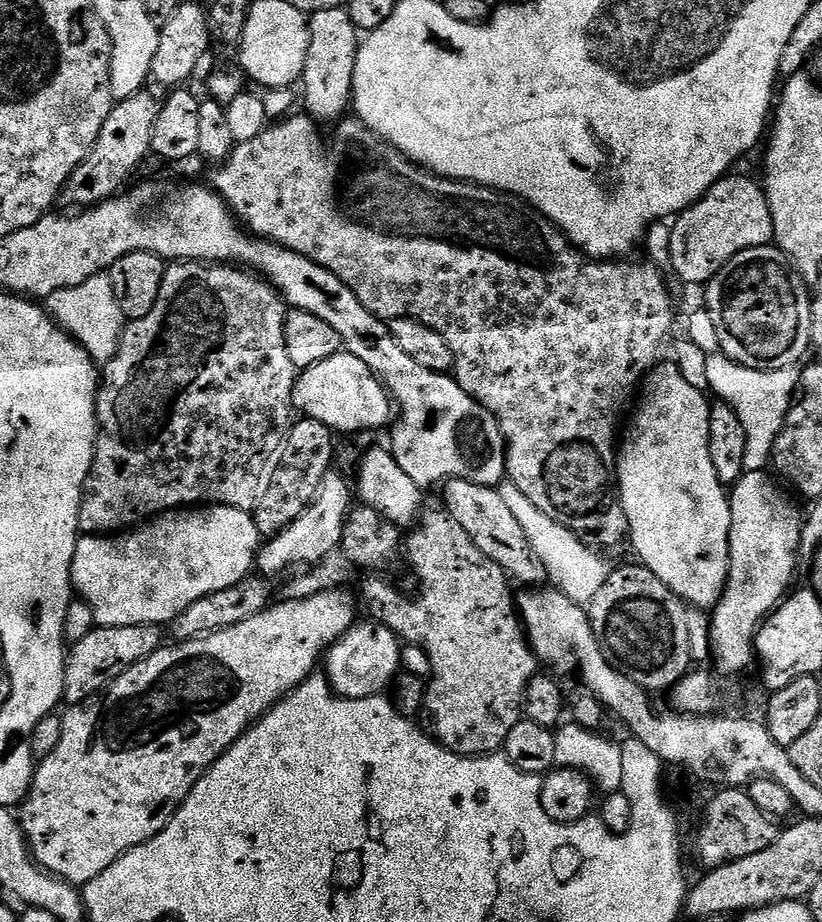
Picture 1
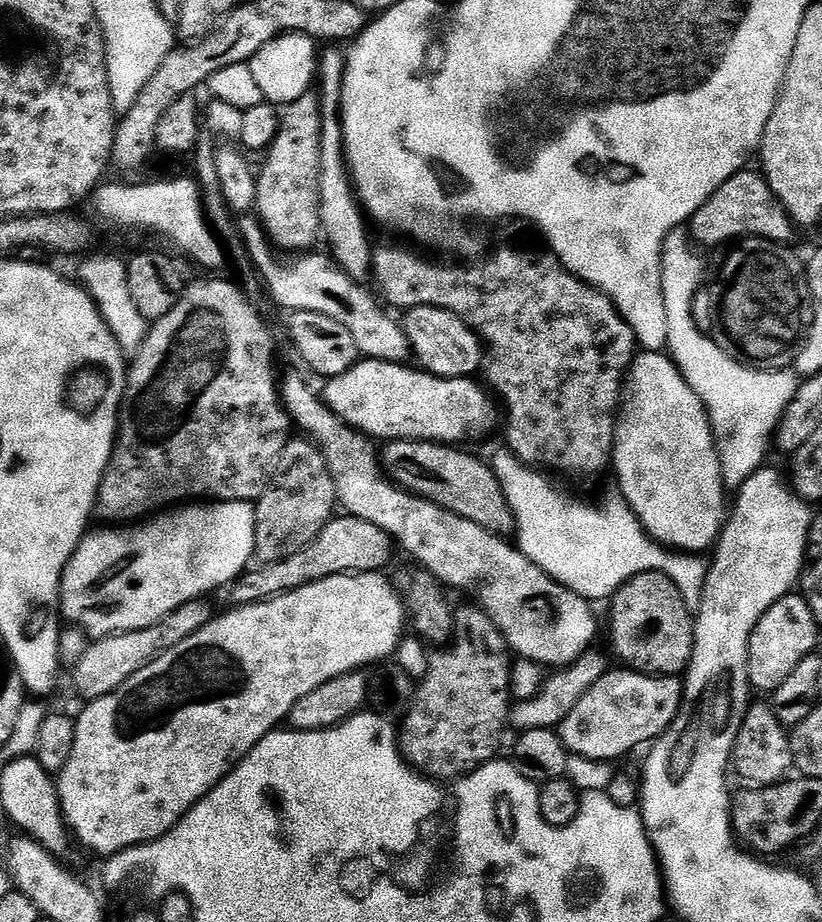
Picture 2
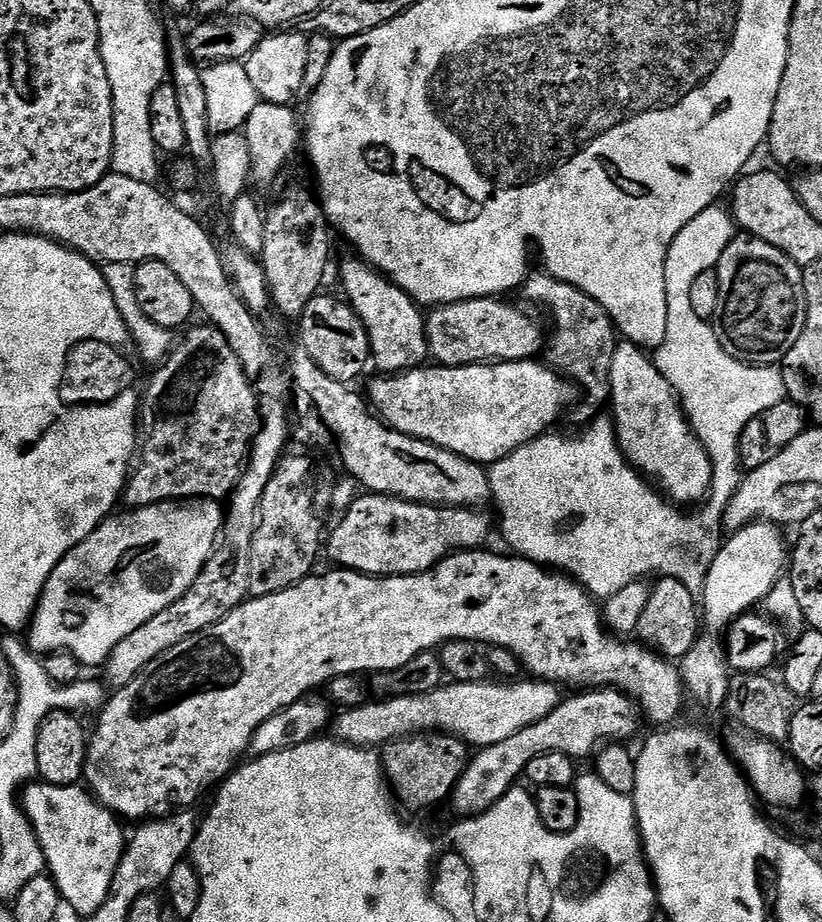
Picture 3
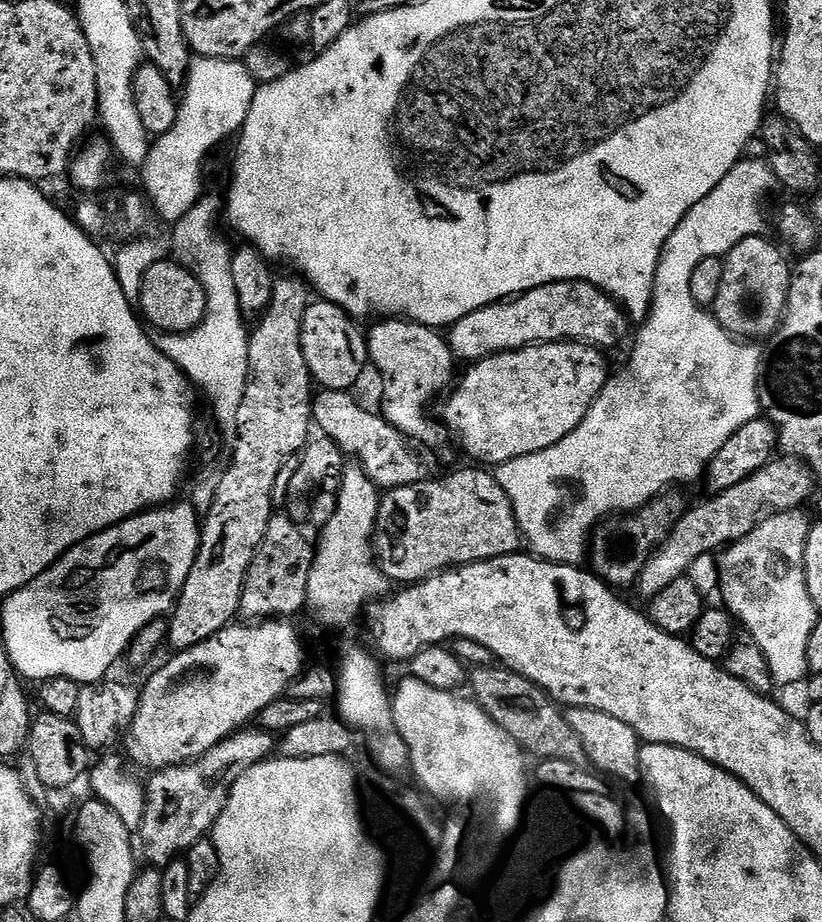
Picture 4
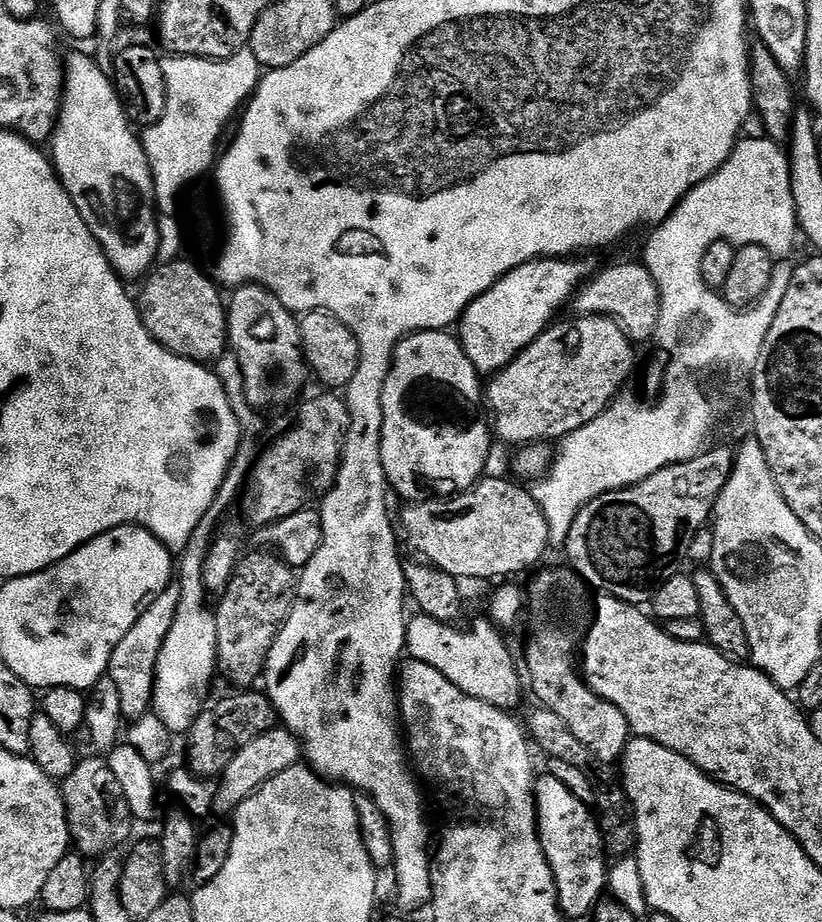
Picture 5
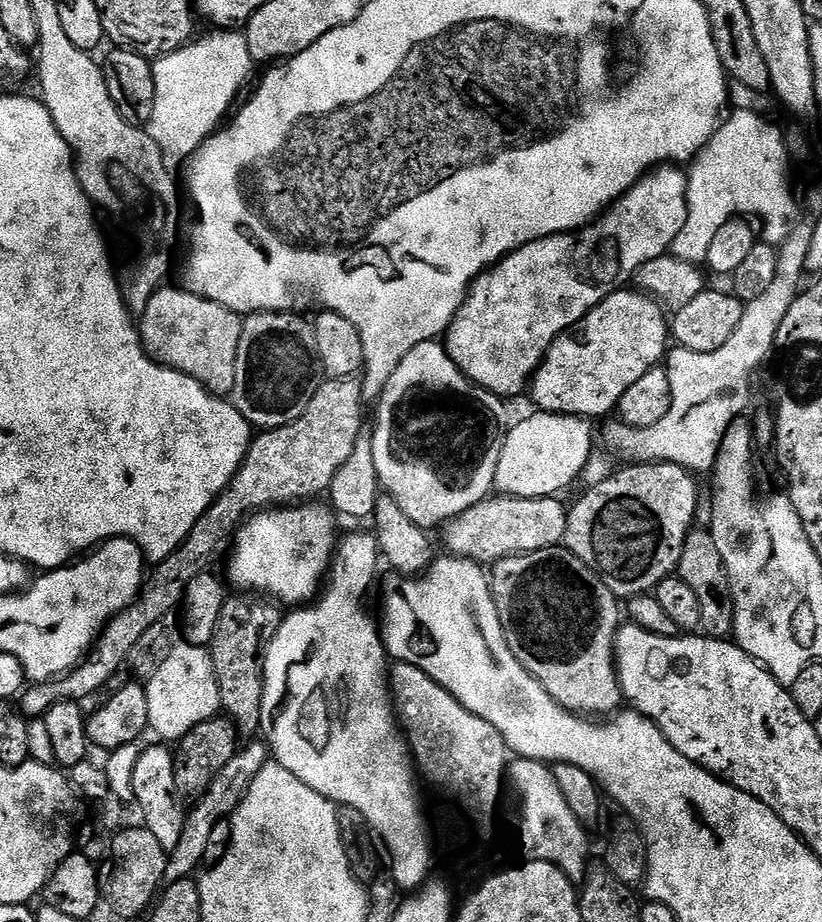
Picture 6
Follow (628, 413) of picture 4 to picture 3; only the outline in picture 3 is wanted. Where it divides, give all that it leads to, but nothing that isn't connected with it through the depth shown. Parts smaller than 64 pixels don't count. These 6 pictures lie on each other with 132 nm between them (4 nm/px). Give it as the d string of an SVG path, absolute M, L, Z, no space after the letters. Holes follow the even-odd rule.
M719 203L711 204L706 210L702 210L702 214L698 214L698 218L694 218L690 222L686 222L686 226L682 226L682 230L678 230L678 234L674 238L674 242L670 246L670 250L666 254L666 338L662 342L662 346L655 349L654 359L658 370L666 378L666 382L670 382L670 386L676 392L676 398L680 402L681 408L691 417L690 423L692 431L702 442L702 446L707 452L712 464L712 487L713 491L724 490L721 500L709 499L707 502L701 503L699 507L687 516L687 511L681 510L677 505L669 502L645 477L641 476L635 468L629 464L628 459L624 456L623 450L616 443L616 425L611 419L596 418L587 425L588 428L581 434L577 440L563 440L560 436L552 436L553 434L545 434L539 436L537 440L532 440L526 446L522 446L518 450L514 450L506 458L502 458L497 464L491 465L487 469L488 481L492 487L491 499L496 500L496 504L500 507L500 520L498 516L498 524L504 527L504 536L508 539L508 544L515 555L525 560L535 560L537 564L547 566L552 570L559 570L561 573L573 577L577 584L581 584L586 591L594 598L607 598L618 594L618 590L622 590L625 586L630 586L630 582L635 580L644 580L652 578L659 574L661 577L672 576L676 580L681 580L690 591L699 593L702 588L702 576L696 573L696 547L703 540L708 540L712 536L712 531L717 527L721 527L724 521L724 511L728 505L727 500L734 498L734 494L738 490L742 479L742 469L740 466L740 435L742 430L746 430L746 426L754 418L758 418L758 414L762 414L762 410L770 410L770 406L774 406L779 400L785 399L784 391L784 372L776 366L753 366L745 364L743 360L736 360L730 353L724 349L719 338L716 336L716 329L711 323L702 318L698 318L698 314L694 314L694 310L690 307L690 286L694 286L694 278L698 274L706 274L713 271L716 265L720 263L722 254L726 250L726 246L730 246L732 239L738 234L738 225L732 218L731 211L727 207L720 208Z

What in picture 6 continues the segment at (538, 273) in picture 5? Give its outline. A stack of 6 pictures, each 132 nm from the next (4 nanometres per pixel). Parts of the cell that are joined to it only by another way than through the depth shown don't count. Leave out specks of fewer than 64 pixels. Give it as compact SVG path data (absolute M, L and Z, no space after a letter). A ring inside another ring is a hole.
M661 164L658 168L653 168L644 173L644 177L633 186L628 193L620 197L619 200L612 201L599 216L590 224L577 228L574 232L563 232L562 234L554 234L547 236L541 240L530 242L526 246L516 248L510 255L499 260L497 264L480 273L475 280L472 281L472 287L468 289L467 296L464 297L464 305L458 310L458 314L453 318L451 326L446 333L446 347L450 358L468 375L472 383L477 384L480 388L486 389L487 392L493 392L495 396L501 398L509 398L508 396L525 395L526 389L529 387L530 381L536 372L540 369L540 363L544 361L544 355L550 350L550 346L568 329L574 327L576 323L583 318L590 310L594 310L594 306L598 306L612 292L621 291L625 287L624 284L633 279L636 271L646 262L654 262L654 258L669 255L674 238L678 238L682 226L686 226L686 218L688 217L688 177L685 169L680 166L670 164Z

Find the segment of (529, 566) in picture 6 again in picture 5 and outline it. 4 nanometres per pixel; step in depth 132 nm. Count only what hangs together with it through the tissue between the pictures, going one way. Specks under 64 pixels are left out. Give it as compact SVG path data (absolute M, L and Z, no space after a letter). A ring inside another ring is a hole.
M568 566L563 567L541 567L535 573L537 576L528 584L528 628L532 633L529 634L528 645L524 648L523 667L526 669L527 679L528 676L532 679L532 692L540 699L537 701L543 707L554 710L554 714L558 714L558 718L562 718L562 722L570 726L574 738L578 738L578 742L582 742L582 746L586 746L590 754L594 754L604 764L615 765L628 749L628 741L633 731L626 722L626 714L622 714L618 706L606 702L598 694L594 694L594 690L590 690L578 667L578 653L585 636L588 635L588 627L592 624L594 596L589 585L584 583L583 578L575 570Z

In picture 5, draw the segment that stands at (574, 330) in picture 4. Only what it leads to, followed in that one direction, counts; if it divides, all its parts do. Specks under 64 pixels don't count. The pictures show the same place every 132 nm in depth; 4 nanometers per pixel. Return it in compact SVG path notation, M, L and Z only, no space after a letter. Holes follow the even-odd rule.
M612 264L584 281L575 294L574 305L581 316L608 316L619 324L629 340L639 342L653 335L660 317L660 288L648 267L636 264Z

